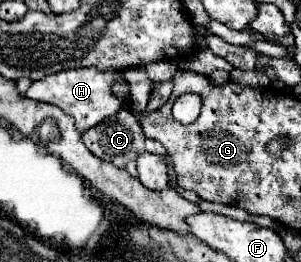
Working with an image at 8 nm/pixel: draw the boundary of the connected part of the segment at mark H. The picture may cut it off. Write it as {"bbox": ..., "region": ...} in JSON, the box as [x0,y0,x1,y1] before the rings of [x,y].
{"bbox":[24,68,128,132],"region":[[[98,68],[62,70],[58,74],[50,74],[50,76],[38,80],[38,82],[32,82],[32,86],[28,88],[28,92],[24,96],[32,98],[32,100],[40,100],[40,102],[60,106],[66,114],[74,116],[76,130],[86,132],[92,126],[96,126],[98,122],[102,122],[104,118],[110,118],[110,116],[118,114],[118,110],[128,104],[124,98],[116,96],[114,90],[112,90],[114,84],[122,84],[122,82],[126,82],[122,72],[104,72],[104,70],[98,70]]]}

